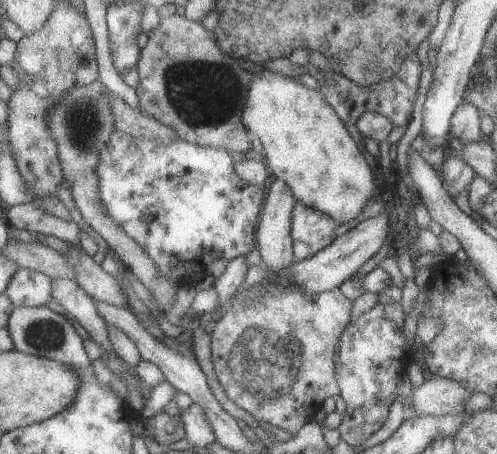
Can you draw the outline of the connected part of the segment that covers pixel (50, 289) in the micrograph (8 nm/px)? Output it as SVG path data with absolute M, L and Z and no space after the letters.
M22 267L7 294L17 306L46 306L54 298L54 279L46 273Z

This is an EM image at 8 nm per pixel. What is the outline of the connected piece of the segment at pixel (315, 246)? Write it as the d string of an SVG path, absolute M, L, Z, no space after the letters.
M300 202L292 210L293 254L296 261L314 256L319 250L332 244L335 230L342 222L316 211Z

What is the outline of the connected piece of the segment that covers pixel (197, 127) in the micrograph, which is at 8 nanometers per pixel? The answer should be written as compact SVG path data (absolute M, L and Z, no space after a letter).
M180 11L169 17L162 17L160 24L147 35L147 45L141 51L136 66L140 76L140 84L135 88L140 100L138 110L162 124L172 126L180 139L189 143L226 149L229 153L248 152L252 148L252 136L242 126L241 118L252 73L240 66L239 59L222 52L213 32L206 30L201 22L188 20Z

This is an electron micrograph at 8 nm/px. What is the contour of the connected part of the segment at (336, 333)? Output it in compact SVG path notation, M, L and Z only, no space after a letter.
M256 283L251 288L241 288L238 298L234 298L234 302L222 318L216 322L210 329L211 334L211 354L213 358L213 368L216 372L218 381L224 388L226 396L239 406L249 412L258 421L270 422L276 428L284 428L291 434L291 438L296 438L296 434L302 430L310 421L313 421L317 416L322 413L321 407L329 396L338 397L340 389L335 376L335 359L336 348L338 348L342 331L348 326L349 320L352 316L353 301L344 296L340 287L336 287L332 291L321 292L320 294L308 294L296 286L288 286L288 288L268 288L268 286L260 286Z

